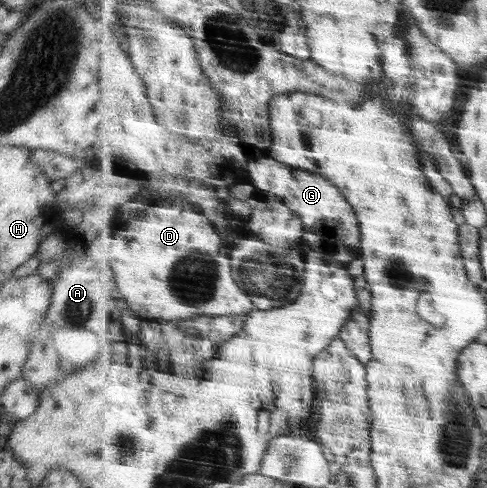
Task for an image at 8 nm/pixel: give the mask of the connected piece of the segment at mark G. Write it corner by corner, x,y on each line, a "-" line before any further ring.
258,154
254,158
256,158
254,162
250,160
249,176
254,176
260,194
271,192
280,197
284,204
293,208
298,216
302,216
302,220
306,220
308,232
320,226
325,226
334,234
342,230
342,236
338,235
340,242
360,250
360,254
363,254
361,220
353,204
337,184
316,172
310,172
292,164
284,164
269,154

